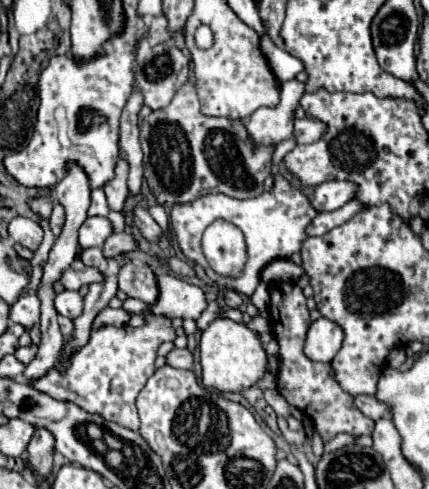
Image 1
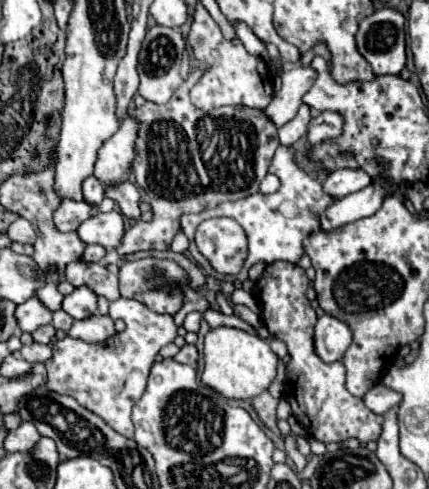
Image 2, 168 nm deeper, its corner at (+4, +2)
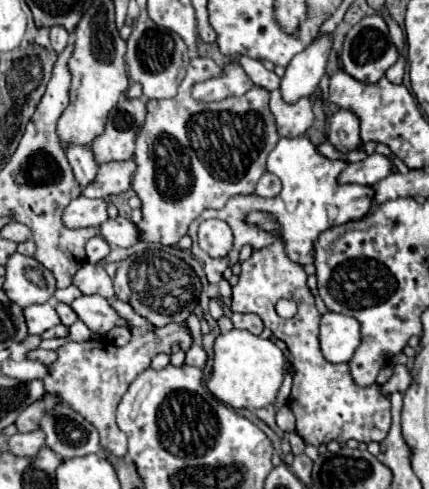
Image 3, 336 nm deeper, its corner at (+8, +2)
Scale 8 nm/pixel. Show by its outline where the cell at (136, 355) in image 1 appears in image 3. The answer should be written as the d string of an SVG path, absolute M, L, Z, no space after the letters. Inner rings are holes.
M116 300L112 302L112 306L116 306L116 310L132 324L132 340L122 348L110 344L106 338L66 342L64 346L60 346L60 358L50 364L50 374L43 379L43 384L46 392L60 394L60 398L70 408L80 412L92 426L96 426L100 434L100 446L104 446L104 452L108 456L124 458L126 434L116 426L116 406L120 404L120 398L128 390L130 382L134 382L138 374L150 368L150 362L158 352L170 352L170 346L174 342L180 344L182 352L188 352L192 346L192 334L184 322L172 322L164 328L156 328L148 324L142 316L138 316L130 308L130 304L122 304L120 300Z

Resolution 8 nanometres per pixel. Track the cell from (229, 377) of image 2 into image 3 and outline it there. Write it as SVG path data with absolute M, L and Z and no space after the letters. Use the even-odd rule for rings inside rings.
M230 330L216 338L214 344L214 368L208 380L208 390L226 406L240 408L266 408L274 404L284 380L284 354L272 342L254 336L248 330Z

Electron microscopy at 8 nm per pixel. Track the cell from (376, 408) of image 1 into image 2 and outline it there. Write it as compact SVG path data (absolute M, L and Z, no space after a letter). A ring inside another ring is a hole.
M376 384L372 390L368 390L368 394L362 400L364 400L366 408L372 410L374 414L384 414L390 408L396 408L400 404L402 396L382 384Z

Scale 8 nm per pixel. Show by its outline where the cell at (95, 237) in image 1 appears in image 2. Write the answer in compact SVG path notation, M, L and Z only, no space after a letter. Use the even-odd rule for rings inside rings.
M112 210L108 214L98 212L78 226L78 236L86 244L100 244L106 250L112 250L120 244L124 234L124 218L120 212Z

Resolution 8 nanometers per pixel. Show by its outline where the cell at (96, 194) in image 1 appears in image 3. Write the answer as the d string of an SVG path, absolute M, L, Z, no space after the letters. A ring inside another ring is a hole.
M70 144L66 148L66 156L68 156L68 162L74 170L74 176L76 176L76 182L84 188L88 186L96 172L98 172L98 162L94 160L94 154L92 154L92 148L90 146L76 146L76 144Z

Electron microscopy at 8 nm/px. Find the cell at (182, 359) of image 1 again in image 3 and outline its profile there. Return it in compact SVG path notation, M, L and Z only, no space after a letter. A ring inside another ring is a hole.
M194 344L188 352L186 352L186 364L188 366L198 366L198 368L204 368L208 360L208 354L204 352L204 348L200 344Z

